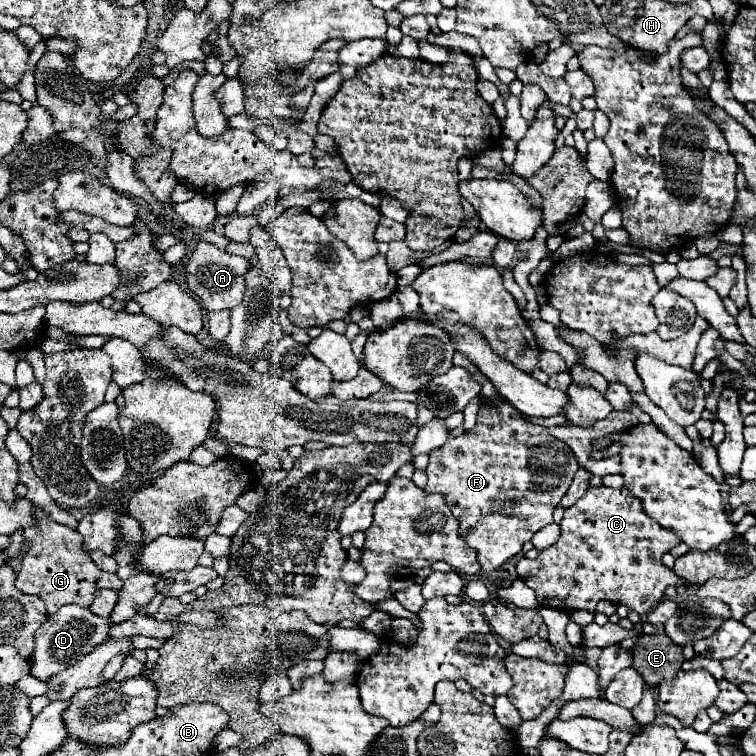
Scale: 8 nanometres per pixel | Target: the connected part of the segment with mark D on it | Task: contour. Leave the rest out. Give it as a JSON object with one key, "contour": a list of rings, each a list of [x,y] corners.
{"contour":[[[65,605],[55,615],[47,617],[47,621],[35,631],[35,649],[31,655],[31,675],[39,681],[47,681],[49,677],[61,673],[63,669],[81,661],[87,653],[91,653],[97,645],[109,639],[105,631],[109,631],[109,619],[99,619],[89,609]]]}

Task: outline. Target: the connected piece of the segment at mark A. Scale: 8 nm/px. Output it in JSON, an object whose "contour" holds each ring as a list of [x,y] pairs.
{"contour":[[[201,241],[187,261],[185,281],[187,281],[187,287],[195,293],[195,297],[203,303],[207,311],[223,311],[223,309],[231,311],[233,307],[237,307],[243,301],[245,275],[249,273],[249,269],[251,269],[249,259],[227,255],[225,251],[217,249],[215,245]]]}

